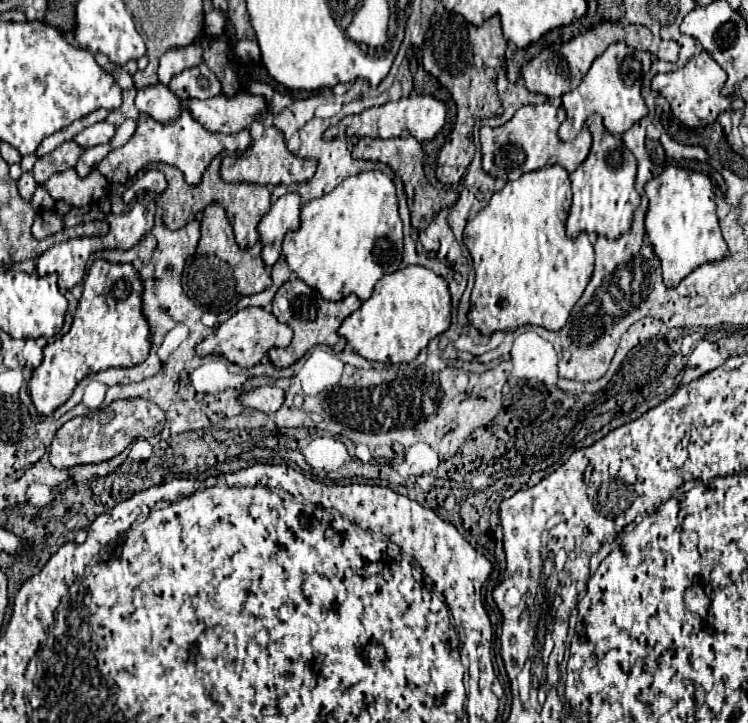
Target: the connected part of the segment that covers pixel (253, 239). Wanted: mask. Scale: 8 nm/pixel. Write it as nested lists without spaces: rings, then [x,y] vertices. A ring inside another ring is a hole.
[[[221,156],[213,158],[213,162],[205,170],[199,186],[189,186],[187,182],[183,182],[183,174],[177,168],[173,168],[169,164],[159,164],[159,170],[167,176],[167,184],[169,184],[167,190],[155,198],[159,208],[161,208],[161,218],[171,230],[177,230],[177,228],[185,226],[187,222],[191,222],[197,216],[201,206],[217,202],[227,212],[227,218],[229,218],[229,222],[233,226],[237,244],[241,248],[255,246],[259,242],[259,234],[257,234],[255,228],[257,228],[259,220],[271,208],[271,194],[269,194],[267,186],[259,186],[259,184],[227,184],[227,182],[223,182],[221,176],[219,176],[219,166],[221,166]]]

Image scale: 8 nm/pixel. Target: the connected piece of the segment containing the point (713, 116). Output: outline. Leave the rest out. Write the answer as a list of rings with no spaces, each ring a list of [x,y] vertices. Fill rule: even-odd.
[[[705,50],[697,56],[693,56],[681,70],[669,72],[669,74],[657,74],[655,78],[655,90],[669,102],[671,112],[677,120],[681,120],[687,128],[703,128],[717,120],[717,116],[729,108],[731,96],[721,96],[721,88],[727,80],[725,70],[713,62]]]

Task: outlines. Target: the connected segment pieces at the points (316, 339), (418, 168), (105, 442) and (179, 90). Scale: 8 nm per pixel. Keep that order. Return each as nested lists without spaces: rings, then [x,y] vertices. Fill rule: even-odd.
[[[299,278],[285,282],[285,284],[277,290],[277,294],[275,294],[273,302],[271,302],[271,312],[275,314],[275,318],[277,318],[279,322],[285,322],[285,324],[293,330],[295,336],[293,336],[293,340],[291,340],[291,344],[289,344],[287,348],[271,348],[271,350],[269,350],[269,360],[273,362],[275,368],[289,368],[289,366],[291,366],[293,362],[297,362],[309,348],[313,348],[313,346],[317,346],[317,344],[325,344],[325,346],[333,348],[335,352],[341,352],[347,342],[345,342],[345,338],[341,338],[341,336],[337,334],[337,328],[339,328],[341,322],[343,322],[349,314],[353,314],[359,306],[361,306],[361,300],[359,300],[355,294],[351,294],[351,296],[339,300],[339,302],[327,302],[327,300],[321,298],[321,294],[317,294],[313,288],[305,286],[305,282],[301,282]]]
[[[359,138],[357,146],[353,148],[353,158],[357,158],[357,160],[377,160],[377,162],[383,162],[383,164],[391,166],[391,170],[403,180],[413,228],[425,230],[429,226],[429,222],[431,222],[431,218],[435,214],[433,202],[437,198],[437,190],[425,178],[425,172],[423,172],[423,150],[421,150],[421,144],[415,138],[407,138],[407,140],[405,138],[389,138],[389,140]]]
[[[123,398],[113,400],[109,406],[93,410],[87,416],[73,418],[65,422],[51,440],[49,462],[55,468],[73,468],[79,464],[99,464],[121,454],[137,438],[157,436],[165,426],[163,410],[143,398]]]
[[[199,64],[195,68],[183,70],[181,74],[177,74],[169,88],[179,96],[179,98],[213,98],[221,94],[221,82],[219,78],[205,66]]]

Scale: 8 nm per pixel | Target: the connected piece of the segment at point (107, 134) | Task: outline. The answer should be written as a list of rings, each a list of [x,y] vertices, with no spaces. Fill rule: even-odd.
[[[97,122],[89,128],[85,128],[83,132],[79,132],[73,140],[81,146],[81,148],[91,148],[91,146],[99,146],[99,144],[107,144],[111,142],[111,138],[115,136],[115,126],[109,122]]]

